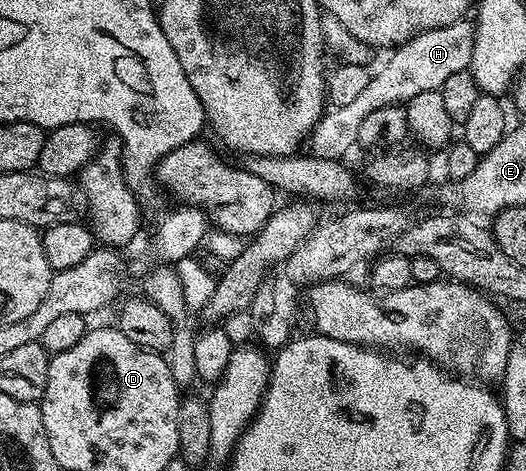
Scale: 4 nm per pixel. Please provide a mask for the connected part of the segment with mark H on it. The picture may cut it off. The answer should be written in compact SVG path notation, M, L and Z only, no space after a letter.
M461 19L452 25L437 27L434 30L422 31L406 43L401 43L389 55L390 59L370 78L367 88L349 105L331 106L319 119L313 129L313 154L317 158L343 158L358 143L360 126L364 117L376 109L406 104L420 93L441 90L441 87L452 74L467 70L474 44L474 28L471 22Z

